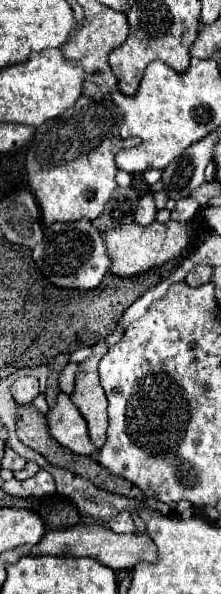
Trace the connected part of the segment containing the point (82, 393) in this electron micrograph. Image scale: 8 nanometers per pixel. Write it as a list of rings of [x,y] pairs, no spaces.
[[[118,324],[106,338],[102,338],[94,348],[88,360],[78,364],[76,372],[76,388],[70,394],[72,402],[80,410],[80,414],[88,422],[88,434],[94,446],[100,450],[106,442],[106,430],[108,430],[108,400],[102,392],[100,378],[98,378],[98,362],[100,358],[122,338],[122,326]]]

